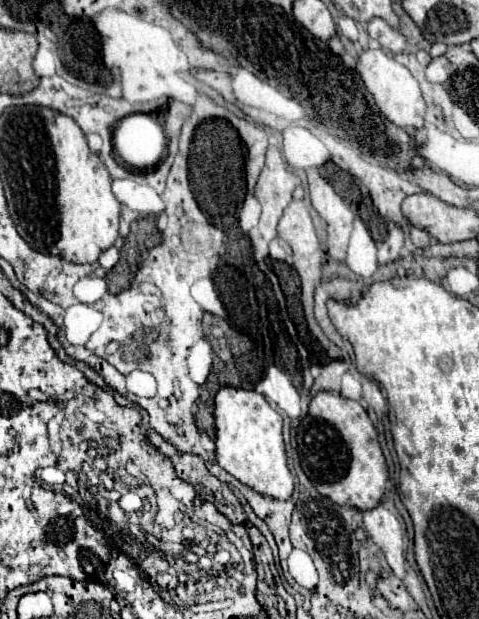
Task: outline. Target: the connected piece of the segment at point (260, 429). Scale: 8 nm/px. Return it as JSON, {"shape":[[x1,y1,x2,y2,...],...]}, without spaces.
{"shape":[[223,387,215,397,215,457,217,463,261,495,287,501,293,493,293,477,287,469,285,445,281,437,281,415,257,391]]}

